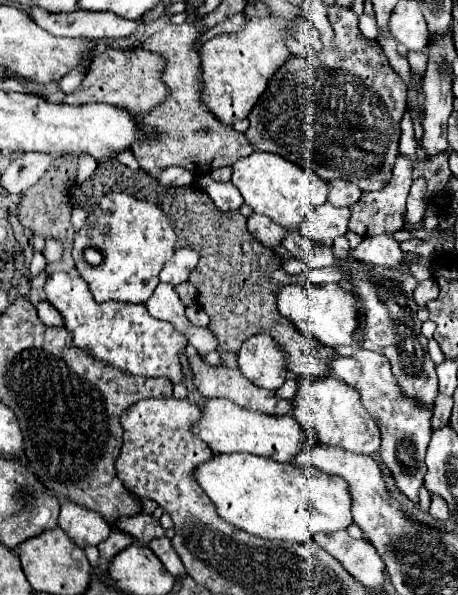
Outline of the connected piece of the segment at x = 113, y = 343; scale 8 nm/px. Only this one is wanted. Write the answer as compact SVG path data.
M76 270L50 274L44 290L46 300L64 316L64 326L72 334L76 348L86 350L98 362L128 372L130 376L166 376L172 384L182 382L184 370L180 364L180 354L186 350L188 338L182 336L182 332L176 332L176 328L172 328L166 320L152 318L144 304L96 302Z

